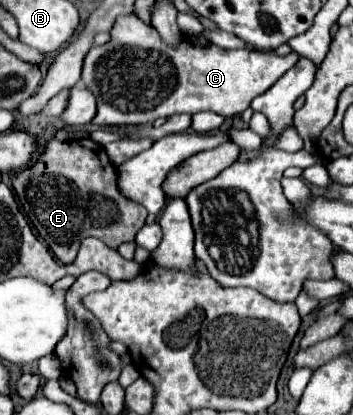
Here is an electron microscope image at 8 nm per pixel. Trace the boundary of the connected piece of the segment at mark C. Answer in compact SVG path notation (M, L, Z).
M120 16L110 30L112 40L104 46L90 48L84 58L82 82L88 90L94 92L98 100L98 114L92 120L98 126L124 126L124 124L148 124L162 116L172 114L196 114L202 110L216 112L220 116L236 116L242 114L250 102L264 94L282 74L286 74L298 62L298 54L290 52L286 56L276 56L272 52L254 52L254 50L224 50L218 46L194 46L192 38L186 36L176 48L164 44L154 30L154 26L146 26L136 16Z

